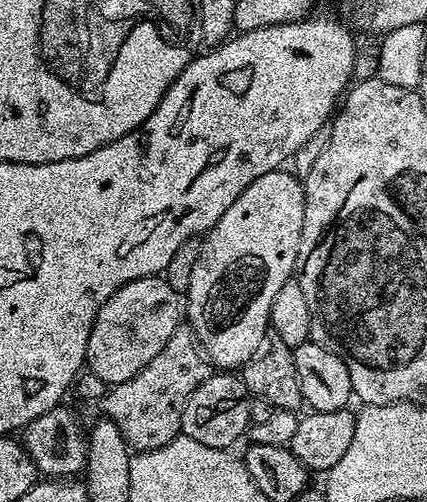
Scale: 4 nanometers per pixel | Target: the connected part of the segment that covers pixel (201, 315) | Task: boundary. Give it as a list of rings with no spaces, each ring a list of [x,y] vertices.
[[[278,170],[255,178],[251,186],[227,206],[223,218],[204,233],[199,250],[199,262],[191,270],[191,282],[183,294],[183,312],[187,323],[197,335],[198,345],[210,365],[217,370],[237,370],[262,351],[265,332],[270,331],[269,315],[275,294],[294,275],[299,254],[299,238],[303,234],[305,185],[289,170]]]

